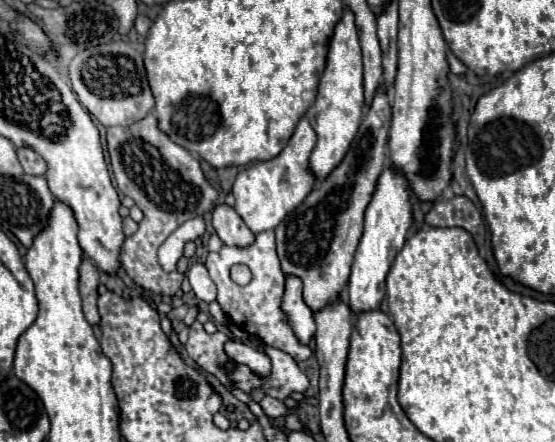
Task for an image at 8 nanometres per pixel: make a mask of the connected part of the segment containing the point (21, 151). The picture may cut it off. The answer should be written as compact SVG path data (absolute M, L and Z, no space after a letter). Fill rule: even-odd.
M19 147L17 149L17 159L19 159L23 171L29 173L29 175L45 175L45 171L47 171L47 165L45 165L43 157L37 155L29 147Z

